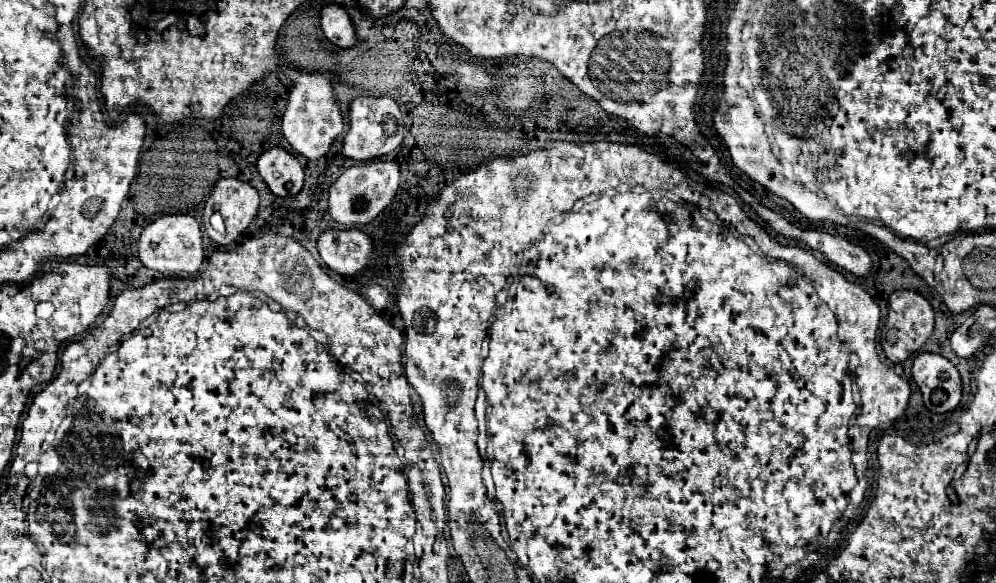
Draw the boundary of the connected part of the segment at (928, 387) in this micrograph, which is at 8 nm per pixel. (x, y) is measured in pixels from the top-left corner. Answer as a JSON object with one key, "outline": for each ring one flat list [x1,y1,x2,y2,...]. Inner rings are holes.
{"outline":[[923,352,913,360,913,380,923,394,923,402,931,412,949,412,961,400,961,378,957,368,939,354],[933,390,943,390,947,398,939,404,931,402]]}

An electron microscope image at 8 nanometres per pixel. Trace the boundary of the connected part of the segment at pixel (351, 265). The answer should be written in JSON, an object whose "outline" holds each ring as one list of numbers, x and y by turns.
{"outline":[[325,230,317,238,317,250,327,268,341,276,353,276,373,258,373,240,357,230]]}

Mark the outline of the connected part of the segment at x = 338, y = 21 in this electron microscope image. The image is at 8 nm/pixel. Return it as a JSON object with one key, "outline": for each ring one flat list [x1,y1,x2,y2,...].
{"outline":[[337,4,323,6,321,28,323,28,327,40,339,48,353,48,359,42,355,26,343,6,337,6]]}

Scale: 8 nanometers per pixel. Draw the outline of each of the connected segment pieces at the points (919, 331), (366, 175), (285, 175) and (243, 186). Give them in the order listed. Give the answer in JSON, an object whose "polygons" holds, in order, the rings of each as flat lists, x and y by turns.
{"polygons":[[[895,290,889,296,889,312,881,328,881,346,891,362,905,362,915,354,933,332,933,308,931,304,913,290]],[[373,160,369,164,347,168,329,188,329,214,343,226,361,226,377,218,395,198,399,188,399,164]],[[281,146,271,148,259,156,257,170,269,190,279,196,297,196,303,188,303,168,293,154]],[[223,178,217,182,213,194,210,194,203,207,204,230,219,245,227,246,237,240,239,234,253,222,259,210,257,190,237,178]]]}

